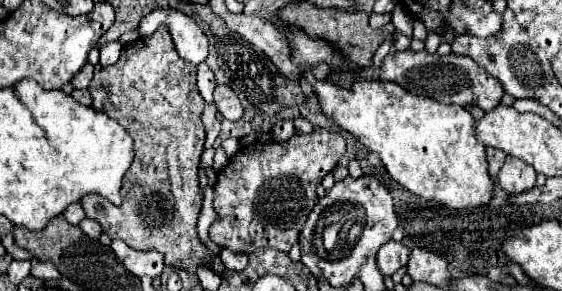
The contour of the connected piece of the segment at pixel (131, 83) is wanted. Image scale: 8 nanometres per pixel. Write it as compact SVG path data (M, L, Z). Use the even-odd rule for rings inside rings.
M158 28L152 36L126 44L116 64L94 74L88 90L92 94L92 108L120 122L120 126L124 126L132 136L134 160L122 180L122 204L114 206L100 194L86 194L86 198L80 202L86 216L96 220L110 238L122 238L130 248L136 250L158 250L164 254L164 262L168 266L194 272L198 260L208 260L212 256L196 236L196 220L202 208L202 194L198 190L198 164L206 138L200 120L204 100L196 88L196 66L178 58L168 30Z

